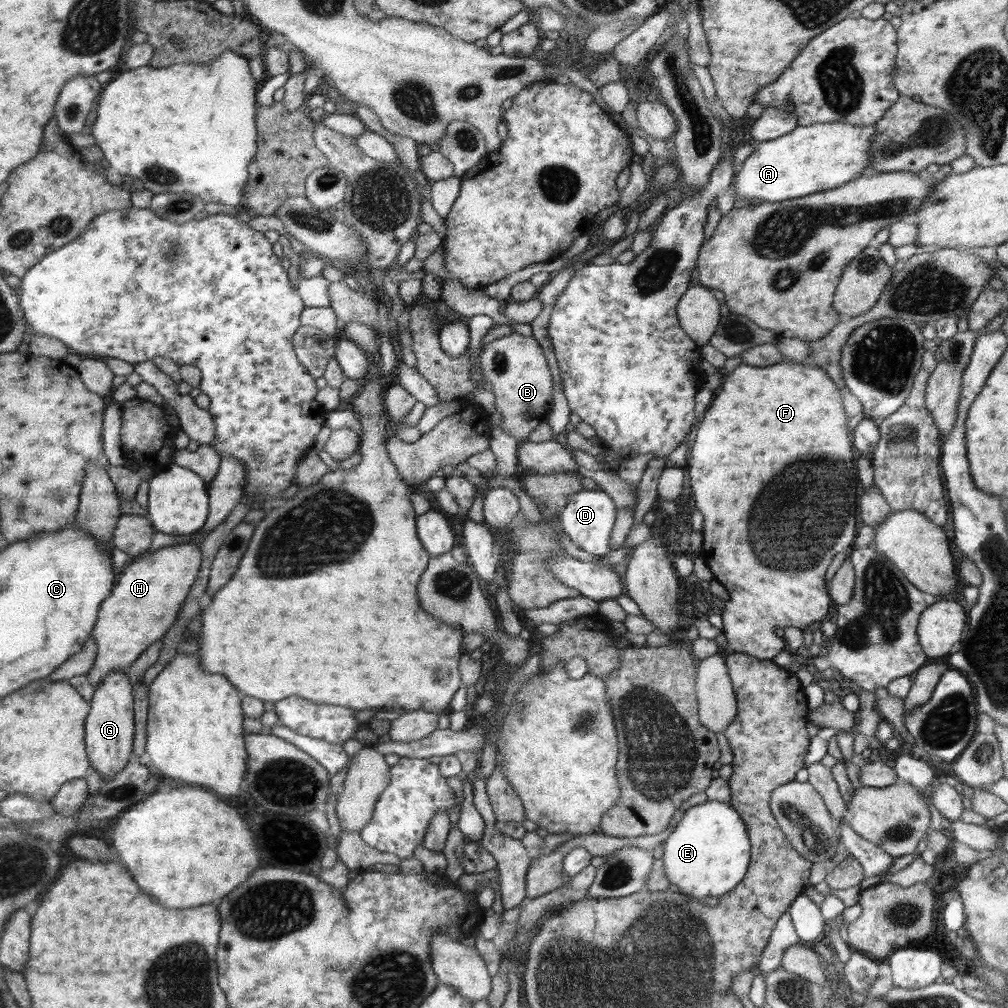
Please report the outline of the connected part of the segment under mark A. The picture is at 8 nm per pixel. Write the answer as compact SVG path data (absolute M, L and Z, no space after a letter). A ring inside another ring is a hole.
M832 122L832 124L812 124L810 126L798 125L784 136L760 141L758 148L746 158L742 168L734 177L734 194L736 198L744 198L750 204L762 204L762 202L782 202L790 198L800 198L815 192L835 189L860 177L862 171L868 169L870 165L868 145L870 145L870 139L874 137L874 131L876 128L872 124L852 126L852 124Z

